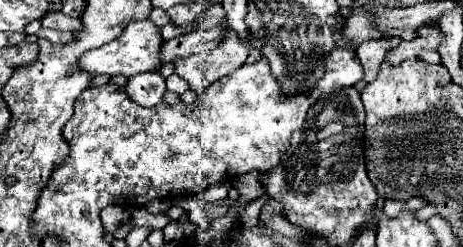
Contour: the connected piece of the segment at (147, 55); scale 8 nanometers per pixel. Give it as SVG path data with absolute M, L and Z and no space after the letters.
M139 20L139 22L131 22L125 26L123 34L109 44L103 44L95 50L91 50L89 54L85 54L79 60L79 66L83 66L87 72L91 74L123 74L127 78L141 74L141 72L149 72L149 70L157 70L161 64L161 46L163 46L163 38L159 28L151 22L151 20Z

